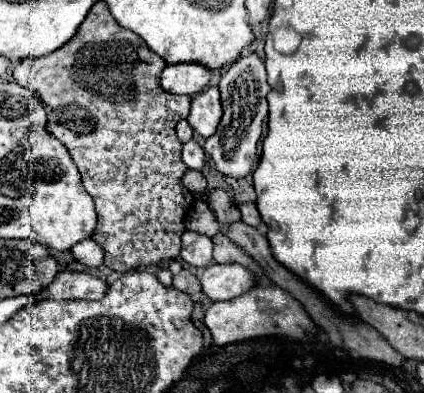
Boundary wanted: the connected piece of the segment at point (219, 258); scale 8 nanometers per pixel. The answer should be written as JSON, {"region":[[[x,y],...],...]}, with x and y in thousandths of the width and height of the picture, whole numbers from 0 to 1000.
{"region":[[[512,595],[502,601],[502,662],[512,672],[531,672],[531,667],[568,667],[573,677],[597,677],[597,692],[606,702],[620,697],[616,677],[606,677],[606,667],[597,667],[592,651],[583,651],[568,631],[559,631],[531,595]]]}

